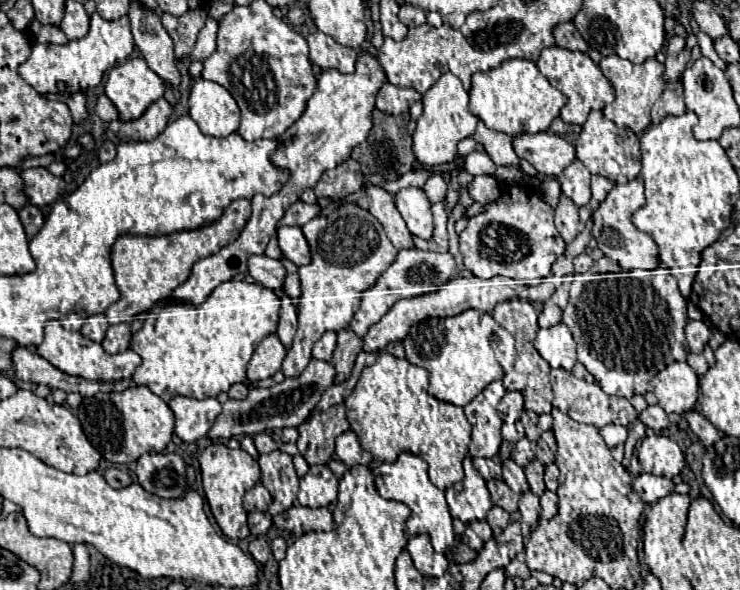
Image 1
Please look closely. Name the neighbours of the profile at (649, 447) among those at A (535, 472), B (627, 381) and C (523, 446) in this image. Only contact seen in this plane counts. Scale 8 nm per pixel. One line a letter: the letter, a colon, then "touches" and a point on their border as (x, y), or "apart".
A: apart
B: apart
C: apart

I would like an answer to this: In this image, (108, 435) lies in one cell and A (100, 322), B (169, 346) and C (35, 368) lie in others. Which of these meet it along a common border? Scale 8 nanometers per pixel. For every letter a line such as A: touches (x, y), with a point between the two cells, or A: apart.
A: apart
B: touches (152, 392)
C: touches (107, 391)

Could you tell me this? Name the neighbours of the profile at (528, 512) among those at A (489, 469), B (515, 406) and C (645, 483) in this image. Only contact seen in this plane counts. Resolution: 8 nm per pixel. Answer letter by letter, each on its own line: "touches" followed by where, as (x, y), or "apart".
A: apart
B: apart
C: apart

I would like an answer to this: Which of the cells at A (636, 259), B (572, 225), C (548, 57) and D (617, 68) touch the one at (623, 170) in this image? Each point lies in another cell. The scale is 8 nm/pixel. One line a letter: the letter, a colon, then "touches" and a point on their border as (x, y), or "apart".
A: touches (627, 181)
B: apart
C: touches (589, 113)
D: touches (618, 125)

